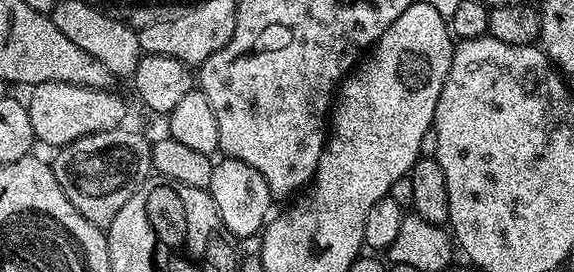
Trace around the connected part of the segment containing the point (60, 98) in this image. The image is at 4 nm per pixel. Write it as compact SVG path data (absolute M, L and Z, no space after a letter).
M60 81L33 84L24 106L28 121L32 121L35 140L46 147L57 149L67 147L72 141L88 137L92 133L119 130L125 124L122 122L126 119L126 103L116 92L117 90L105 87L92 89Z

